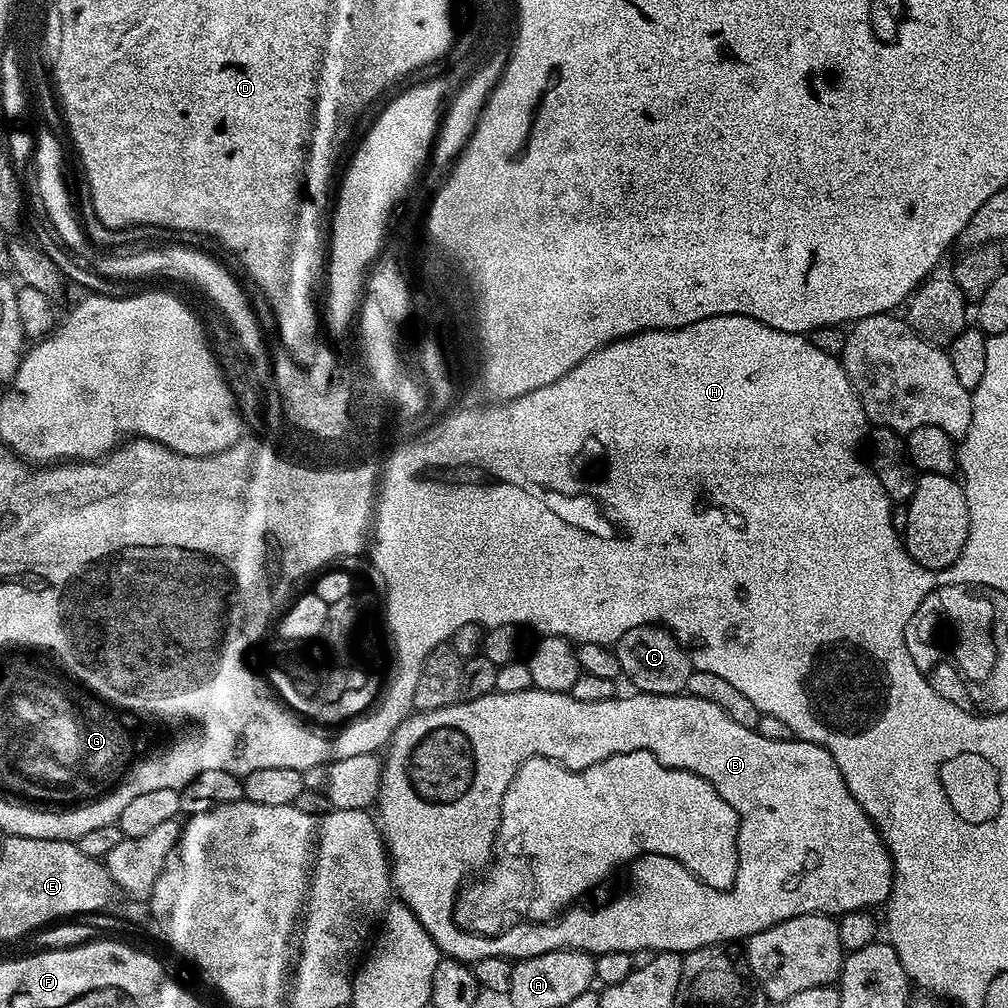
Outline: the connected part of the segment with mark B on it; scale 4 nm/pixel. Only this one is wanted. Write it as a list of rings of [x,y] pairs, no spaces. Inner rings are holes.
[[[534,687],[530,690],[522,690],[518,694],[502,694],[495,691],[486,694],[482,698],[474,698],[473,700],[461,699],[455,704],[442,706],[438,710],[413,711],[402,722],[402,726],[398,726],[398,730],[394,730],[392,740],[386,749],[388,757],[385,755],[382,760],[384,769],[380,775],[380,795],[378,797],[380,816],[378,812],[378,823],[384,837],[384,846],[388,850],[388,858],[392,869],[392,887],[395,895],[398,897],[399,903],[407,906],[414,914],[414,918],[418,918],[418,922],[422,922],[422,926],[426,926],[426,934],[430,934],[430,938],[434,938],[441,957],[450,960],[461,960],[463,964],[471,966],[477,964],[482,958],[506,958],[515,962],[525,960],[526,958],[538,958],[538,954],[550,954],[558,950],[588,952],[594,958],[602,954],[610,954],[611,952],[639,954],[646,951],[653,954],[657,952],[687,954],[699,948],[709,948],[711,944],[723,945],[725,942],[736,942],[732,940],[740,939],[740,941],[743,941],[745,938],[758,934],[778,922],[789,920],[795,916],[805,916],[806,914],[819,912],[825,916],[839,918],[847,912],[876,910],[879,904],[880,907],[887,905],[888,895],[892,889],[892,856],[884,845],[884,839],[880,836],[880,829],[872,825],[871,818],[862,810],[862,806],[858,806],[854,794],[850,794],[850,790],[846,786],[846,778],[842,778],[842,770],[838,770],[838,762],[834,762],[830,750],[818,746],[814,742],[806,742],[805,740],[797,740],[795,738],[790,740],[762,738],[762,734],[758,734],[756,729],[738,726],[738,722],[734,722],[734,718],[730,718],[730,714],[726,714],[726,710],[714,706],[714,702],[702,702],[702,698],[694,698],[687,694],[658,696],[642,691],[637,691],[632,695],[636,696],[620,694],[617,695],[615,700],[607,700],[606,702],[578,702],[569,693],[547,692],[541,688]],[[634,750],[646,750],[650,754],[654,754],[658,758],[658,762],[662,762],[666,766],[681,768],[706,778],[706,782],[710,782],[714,786],[714,790],[718,790],[718,794],[722,794],[722,798],[726,802],[730,802],[730,806],[734,806],[734,810],[740,816],[740,844],[743,851],[744,848],[748,851],[748,860],[746,856],[746,874],[741,875],[735,885],[729,888],[727,892],[720,892],[717,888],[712,888],[704,881],[699,880],[690,870],[686,870],[686,866],[682,866],[677,857],[663,856],[662,854],[646,854],[645,856],[639,856],[631,864],[627,865],[626,873],[628,872],[628,877],[624,880],[624,889],[608,905],[600,904],[597,908],[573,906],[550,920],[511,924],[505,932],[499,932],[497,936],[480,936],[476,932],[467,932],[464,928],[459,928],[456,925],[456,919],[452,917],[456,898],[460,895],[469,878],[475,877],[481,870],[489,867],[493,857],[496,831],[499,828],[499,812],[502,806],[503,795],[506,794],[507,787],[510,786],[510,782],[517,770],[522,766],[522,762],[526,762],[535,756],[545,756],[551,760],[558,761],[558,763],[567,768],[583,770],[611,756],[617,756],[623,752],[633,752]]]

